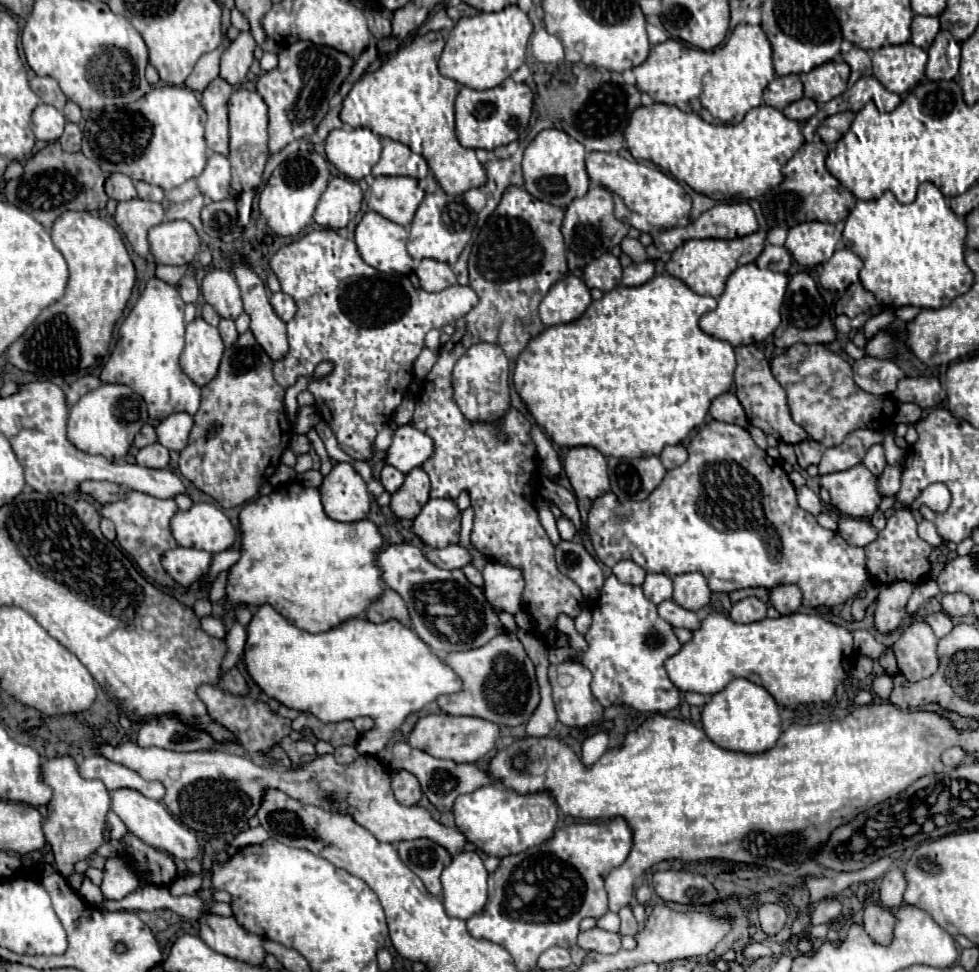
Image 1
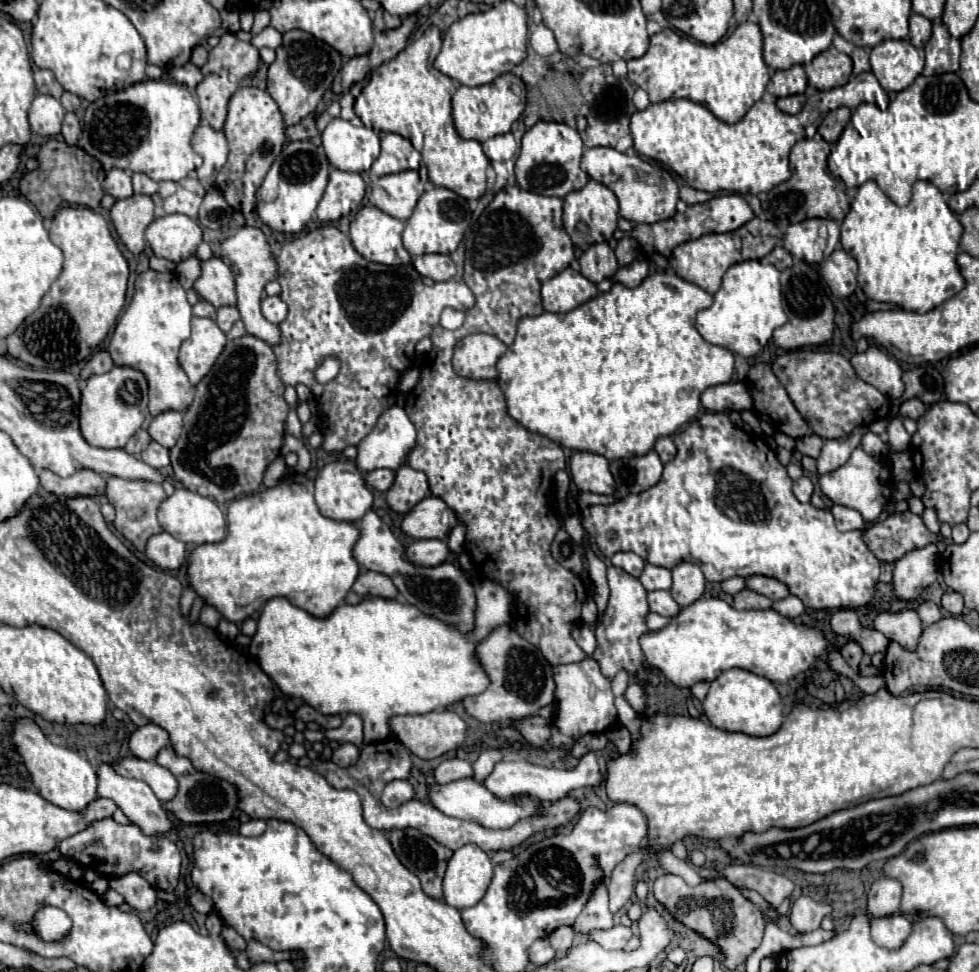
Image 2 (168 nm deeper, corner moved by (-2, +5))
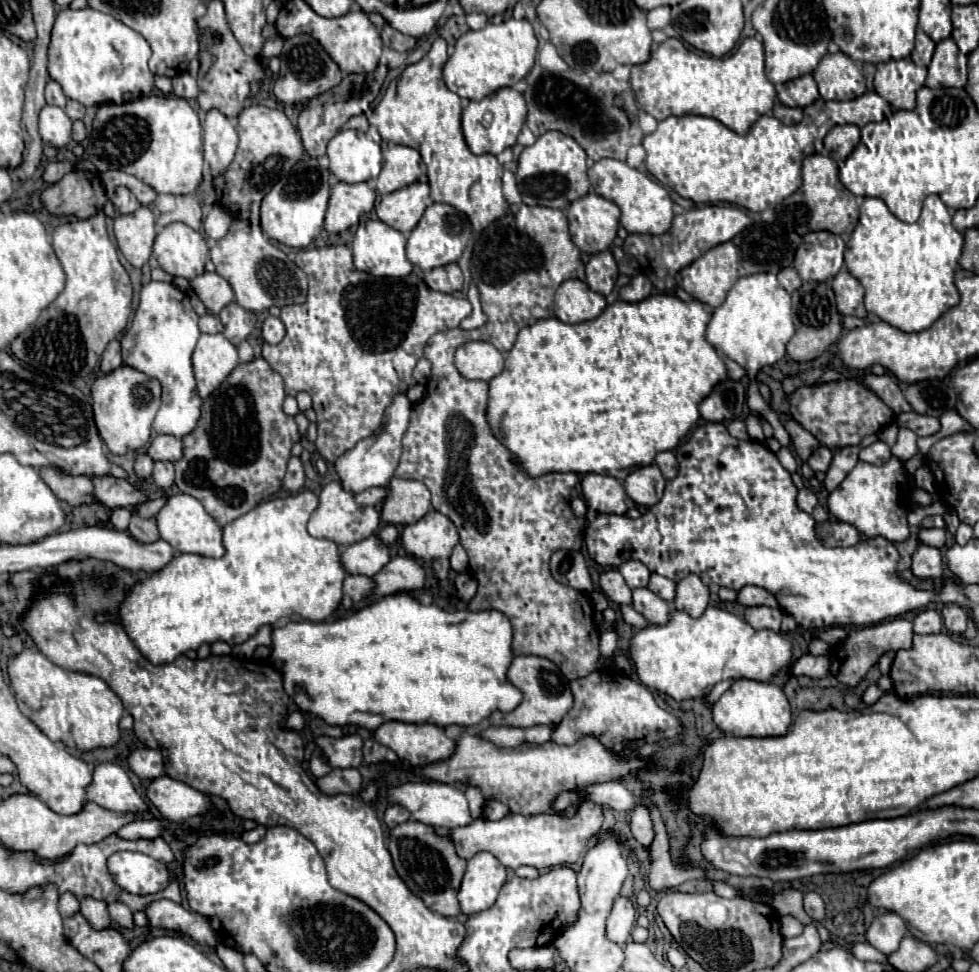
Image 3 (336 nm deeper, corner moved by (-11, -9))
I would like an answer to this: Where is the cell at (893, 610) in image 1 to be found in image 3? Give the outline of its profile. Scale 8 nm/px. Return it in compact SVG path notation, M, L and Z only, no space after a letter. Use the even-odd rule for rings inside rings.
M919 544L917 552L913 554L913 566L911 566L911 570L913 570L913 574L919 580L939 580L939 578L943 578L941 552L937 548Z

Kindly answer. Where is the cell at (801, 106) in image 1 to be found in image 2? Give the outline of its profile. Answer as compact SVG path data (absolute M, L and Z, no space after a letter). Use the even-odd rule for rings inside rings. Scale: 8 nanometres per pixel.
M794 94L794 96L786 96L786 98L778 98L778 100L776 100L778 108L780 108L782 112L786 112L786 114L796 114L796 112L800 112L802 106L804 106L804 102L806 102L806 96L804 96L804 94Z

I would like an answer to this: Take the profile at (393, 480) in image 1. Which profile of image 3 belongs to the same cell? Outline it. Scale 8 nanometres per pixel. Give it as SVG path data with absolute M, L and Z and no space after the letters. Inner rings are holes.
M369 488L369 490L361 492L361 494L357 494L355 500L357 500L359 504L363 504L363 506L367 506L367 504L377 506L377 504L381 504L381 502L387 498L387 494L389 494L387 488Z

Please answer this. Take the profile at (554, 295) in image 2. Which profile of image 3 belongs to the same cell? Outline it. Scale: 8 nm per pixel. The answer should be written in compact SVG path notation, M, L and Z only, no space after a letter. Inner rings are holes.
M567 280L555 292L555 316L567 324L597 318L605 306L605 296L593 292L581 280Z

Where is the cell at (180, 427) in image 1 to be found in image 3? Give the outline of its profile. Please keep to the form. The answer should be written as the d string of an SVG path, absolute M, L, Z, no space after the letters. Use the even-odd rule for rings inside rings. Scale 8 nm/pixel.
M159 434L153 438L147 454L153 460L169 460L169 462L177 462L183 456L183 444L179 438L169 436L169 434Z

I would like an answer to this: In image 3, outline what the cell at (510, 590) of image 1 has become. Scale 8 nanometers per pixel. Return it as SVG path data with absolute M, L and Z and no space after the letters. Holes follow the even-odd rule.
M399 594L379 598L349 618L327 622L303 620L273 628L269 662L281 672L283 686L289 696L291 686L303 688L307 696L303 702L307 706L299 708L333 726L355 724L367 730L377 730L381 724L391 720L415 724L429 722L443 728L451 724L473 726L487 718L493 710L511 712L523 698L505 676L513 658L511 640L511 622L499 610L447 612L439 606L423 606L407 594Z

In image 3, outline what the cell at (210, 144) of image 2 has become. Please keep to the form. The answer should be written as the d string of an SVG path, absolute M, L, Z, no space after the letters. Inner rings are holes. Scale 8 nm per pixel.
M211 110L205 116L203 152L213 180L225 174L237 152L237 132L233 124L217 110Z

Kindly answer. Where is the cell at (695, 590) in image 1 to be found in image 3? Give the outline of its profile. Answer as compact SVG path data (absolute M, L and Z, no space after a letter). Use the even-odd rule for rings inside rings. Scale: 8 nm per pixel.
M689 574L677 584L677 596L673 600L673 608L687 612L689 616L697 618L705 612L709 604L709 588L701 582L697 574Z

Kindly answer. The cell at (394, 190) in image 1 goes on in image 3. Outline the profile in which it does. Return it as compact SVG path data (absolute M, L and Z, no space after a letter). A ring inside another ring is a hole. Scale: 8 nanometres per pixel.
M413 182L401 190L385 194L377 206L377 216L391 228L409 234L421 220L425 208L433 204L427 182Z

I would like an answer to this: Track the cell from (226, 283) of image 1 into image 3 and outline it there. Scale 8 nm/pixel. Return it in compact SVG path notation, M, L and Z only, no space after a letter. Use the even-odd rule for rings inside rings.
M205 272L199 278L191 280L191 288L199 296L199 300L205 304L205 308L213 314L219 314L225 306L235 302L231 284L215 272Z

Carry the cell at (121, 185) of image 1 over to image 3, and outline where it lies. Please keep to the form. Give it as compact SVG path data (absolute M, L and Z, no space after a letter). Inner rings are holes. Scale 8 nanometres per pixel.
M119 186L115 190L111 202L113 202L117 214L131 214L131 212L135 212L141 206L139 200L135 198L135 194L129 188L125 188L125 186Z

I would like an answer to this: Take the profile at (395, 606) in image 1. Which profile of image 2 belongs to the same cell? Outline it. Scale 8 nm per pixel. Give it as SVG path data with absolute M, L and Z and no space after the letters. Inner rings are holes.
M362 570L360 576L356 578L354 586L350 588L350 592L346 596L346 602L348 604L358 604L362 600L362 596L366 596L366 594L382 596L382 598L394 598L398 594L398 590L390 582L390 576L380 574L380 572Z

